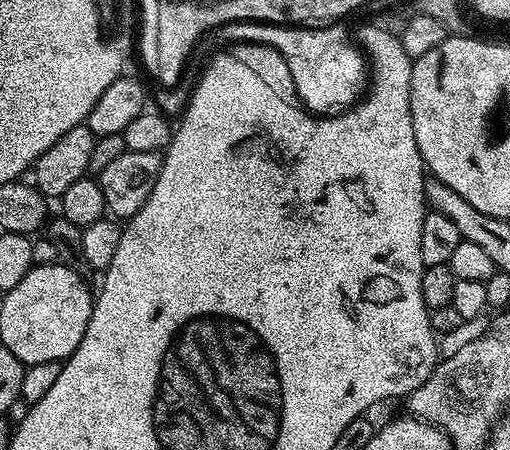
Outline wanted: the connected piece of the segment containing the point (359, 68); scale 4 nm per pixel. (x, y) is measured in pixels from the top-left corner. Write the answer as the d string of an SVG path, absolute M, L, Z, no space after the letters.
M238 21L237 38L249 44L267 44L271 42L281 54L293 82L293 86L301 98L300 103L314 115L337 115L352 107L366 91L369 81L369 71L364 53L354 43L342 25L325 25L315 28L312 26L290 26L263 24L261 21Z

